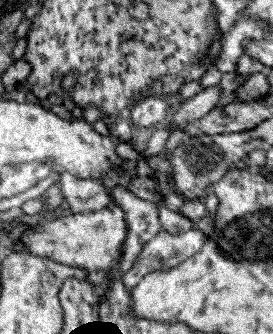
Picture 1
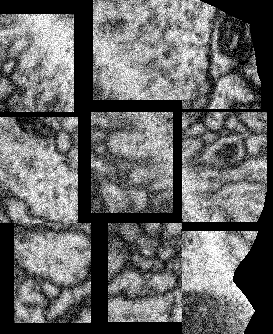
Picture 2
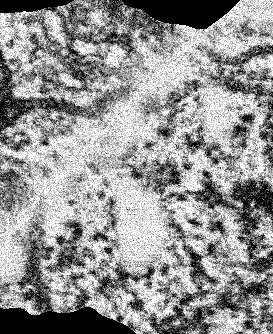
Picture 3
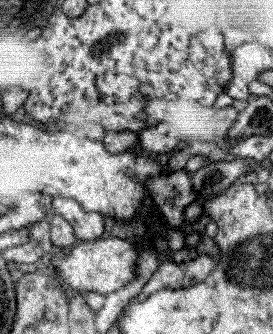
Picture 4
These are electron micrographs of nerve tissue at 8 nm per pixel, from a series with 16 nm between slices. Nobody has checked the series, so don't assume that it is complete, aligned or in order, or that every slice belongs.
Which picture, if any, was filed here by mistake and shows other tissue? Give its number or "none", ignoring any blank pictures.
3

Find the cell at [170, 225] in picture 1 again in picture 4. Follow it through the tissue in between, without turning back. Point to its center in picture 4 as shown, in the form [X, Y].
[179, 257]

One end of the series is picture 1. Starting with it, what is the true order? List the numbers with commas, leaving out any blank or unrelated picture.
1, 2, 4

